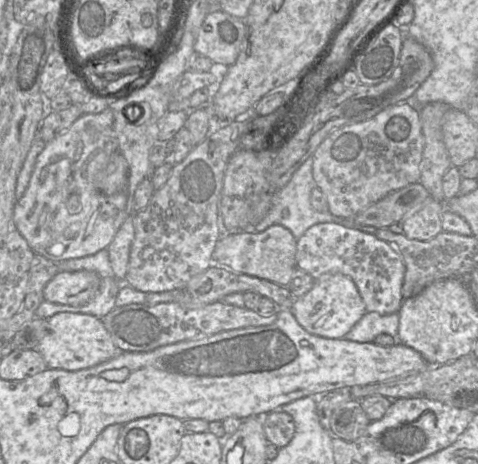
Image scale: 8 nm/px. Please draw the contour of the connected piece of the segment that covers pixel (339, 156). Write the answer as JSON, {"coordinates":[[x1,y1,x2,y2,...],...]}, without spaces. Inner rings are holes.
{"coordinates":[[407,99,366,121,330,132,312,155,313,178,325,195,331,214,354,218,388,194,419,182,423,149,420,105]]}

